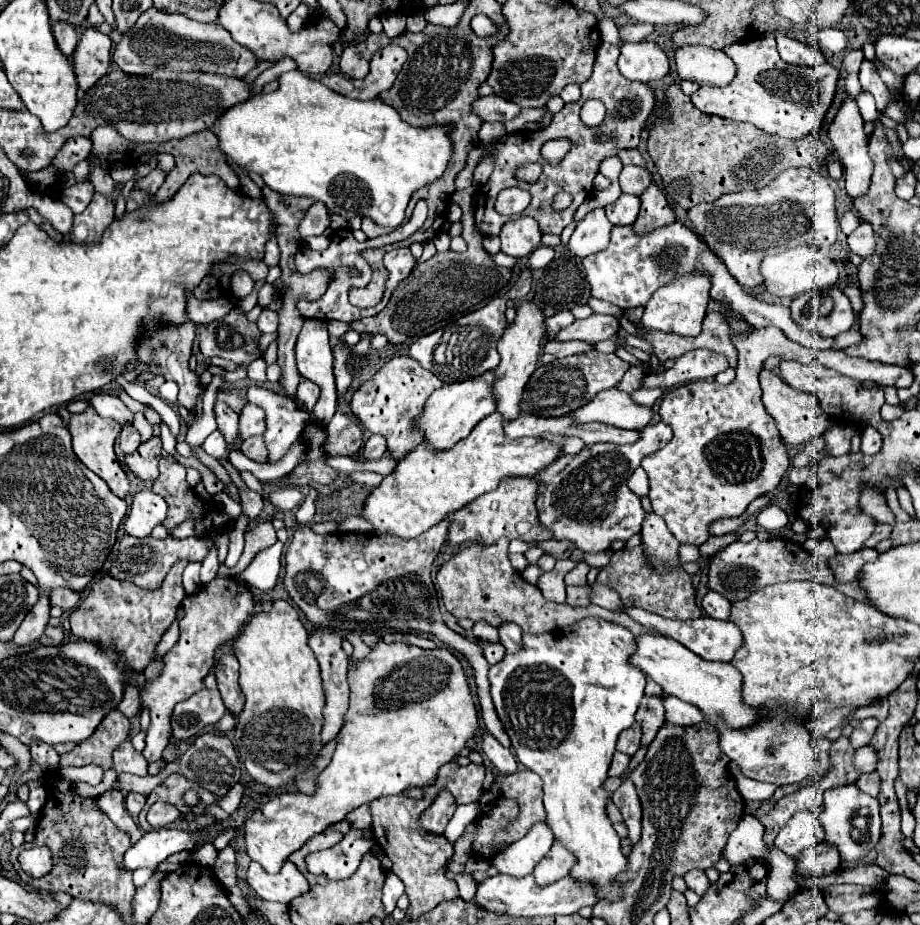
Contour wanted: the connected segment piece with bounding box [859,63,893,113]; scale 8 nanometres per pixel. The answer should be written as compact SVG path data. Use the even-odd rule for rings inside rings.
M863 63L863 65L861 65L859 81L861 81L861 89L869 91L869 93L875 97L875 101L877 101L877 111L883 113L893 95L891 95L891 91L887 89L887 85L881 81L881 77L879 77L879 73L875 71L875 65L873 65L873 63Z

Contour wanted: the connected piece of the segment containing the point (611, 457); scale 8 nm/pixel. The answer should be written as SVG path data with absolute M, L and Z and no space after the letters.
M661 421L639 431L637 447L597 443L587 445L579 455L561 455L549 469L537 475L539 521L553 529L555 539L569 539L587 553L605 551L615 539L631 539L641 531L645 511L641 509L641 499L627 487L627 479L641 465L643 457L665 447L671 437L671 427Z

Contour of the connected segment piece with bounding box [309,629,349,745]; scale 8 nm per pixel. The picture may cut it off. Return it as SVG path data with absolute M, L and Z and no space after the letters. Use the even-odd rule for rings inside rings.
M315 629L313 633L309 633L309 647L313 649L319 665L321 665L321 679L323 679L323 691L325 691L325 709L323 709L323 729L321 729L321 743L327 745L341 729L341 719L345 715L345 705L347 705L347 667L349 667L349 659L345 655L345 651L341 649L341 635L327 631L327 629Z

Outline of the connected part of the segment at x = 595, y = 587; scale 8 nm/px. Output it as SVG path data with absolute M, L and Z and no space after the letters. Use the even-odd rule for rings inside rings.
M593 583L591 585L591 593L589 593L589 601L591 603L597 603L599 607L611 609L611 611L621 611L623 609L623 603L619 599L619 593L613 591L609 585Z

